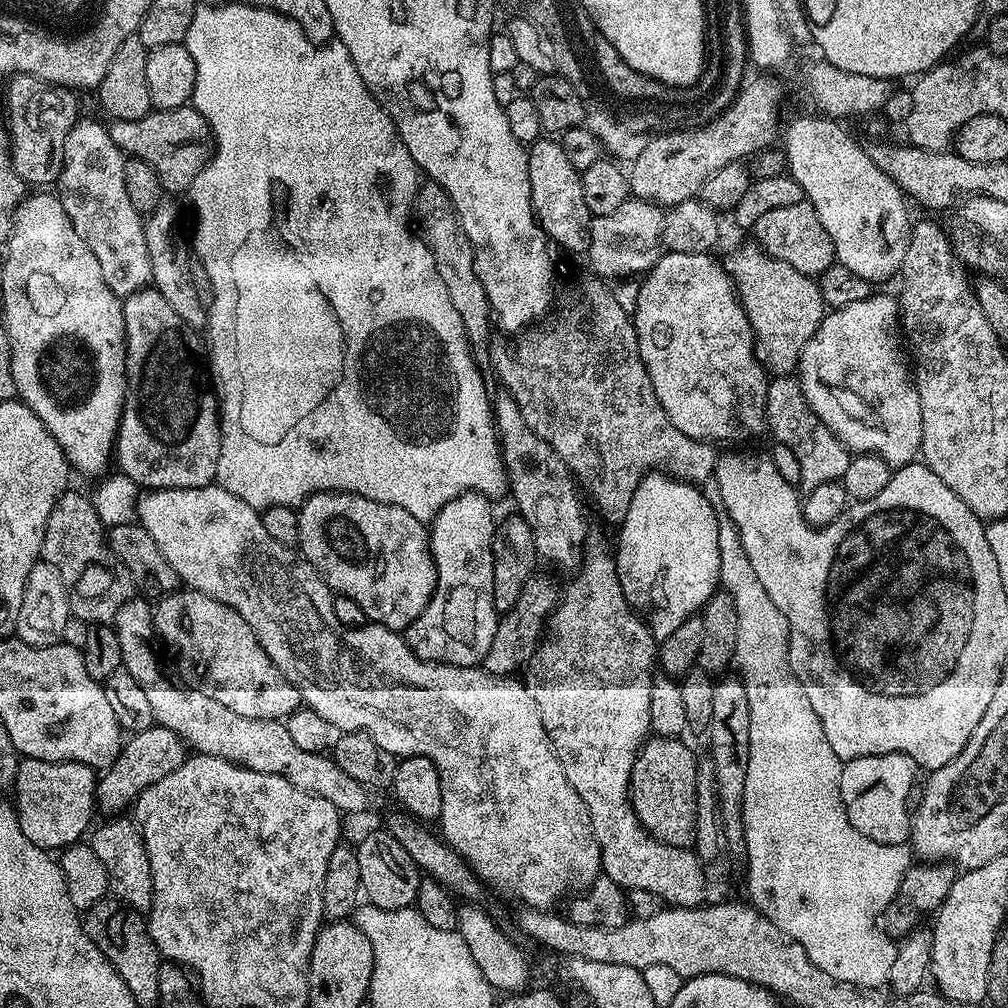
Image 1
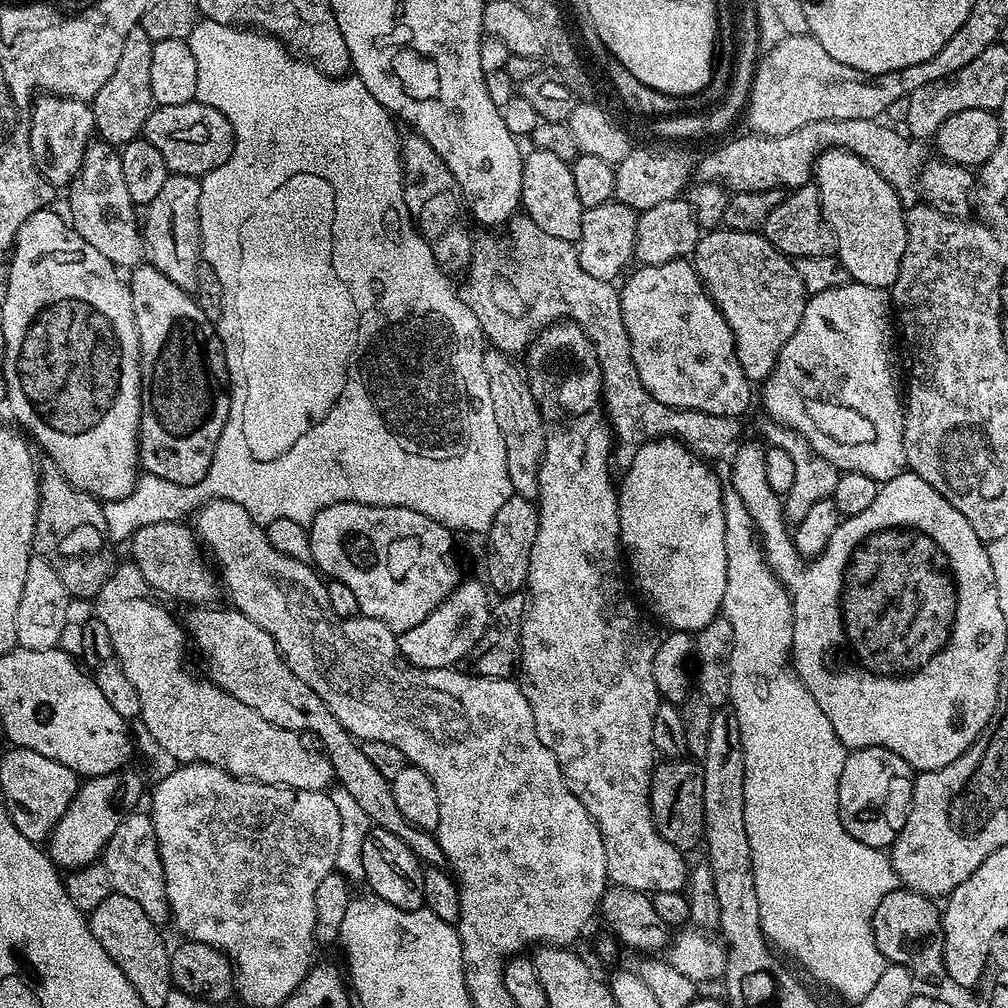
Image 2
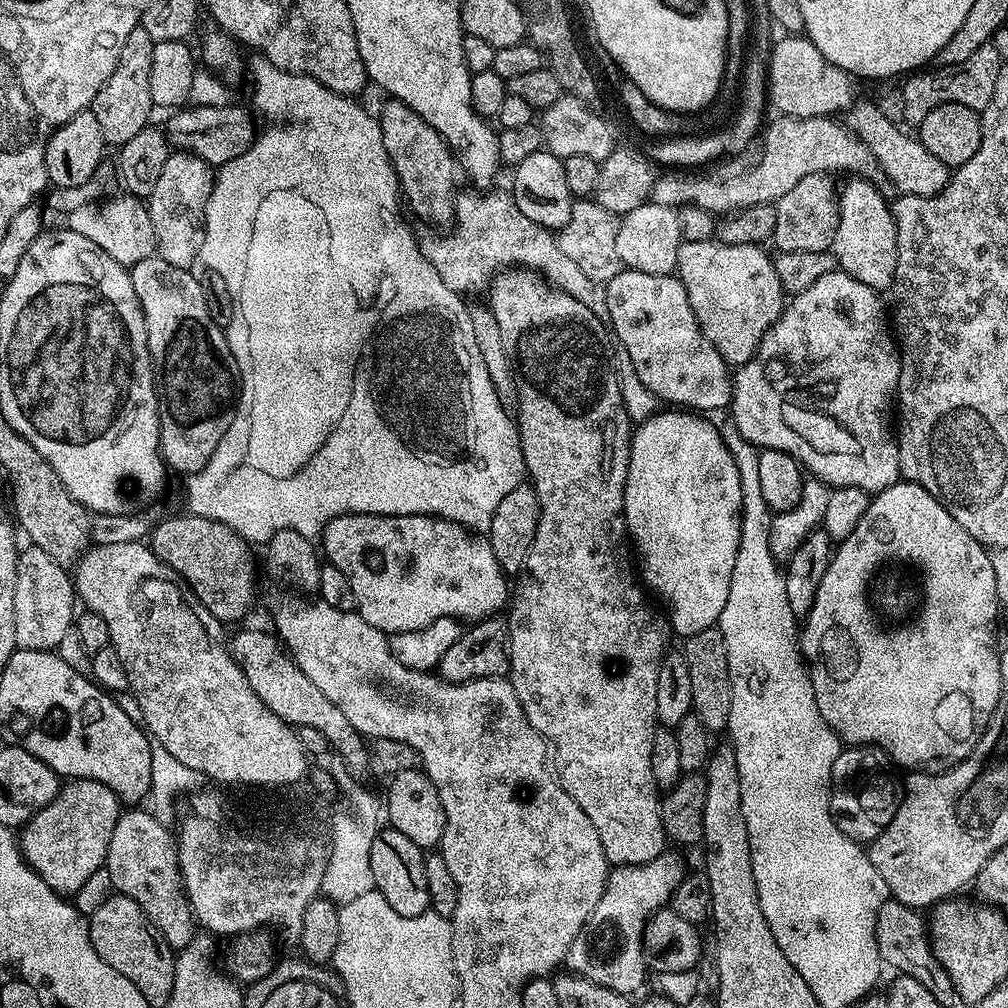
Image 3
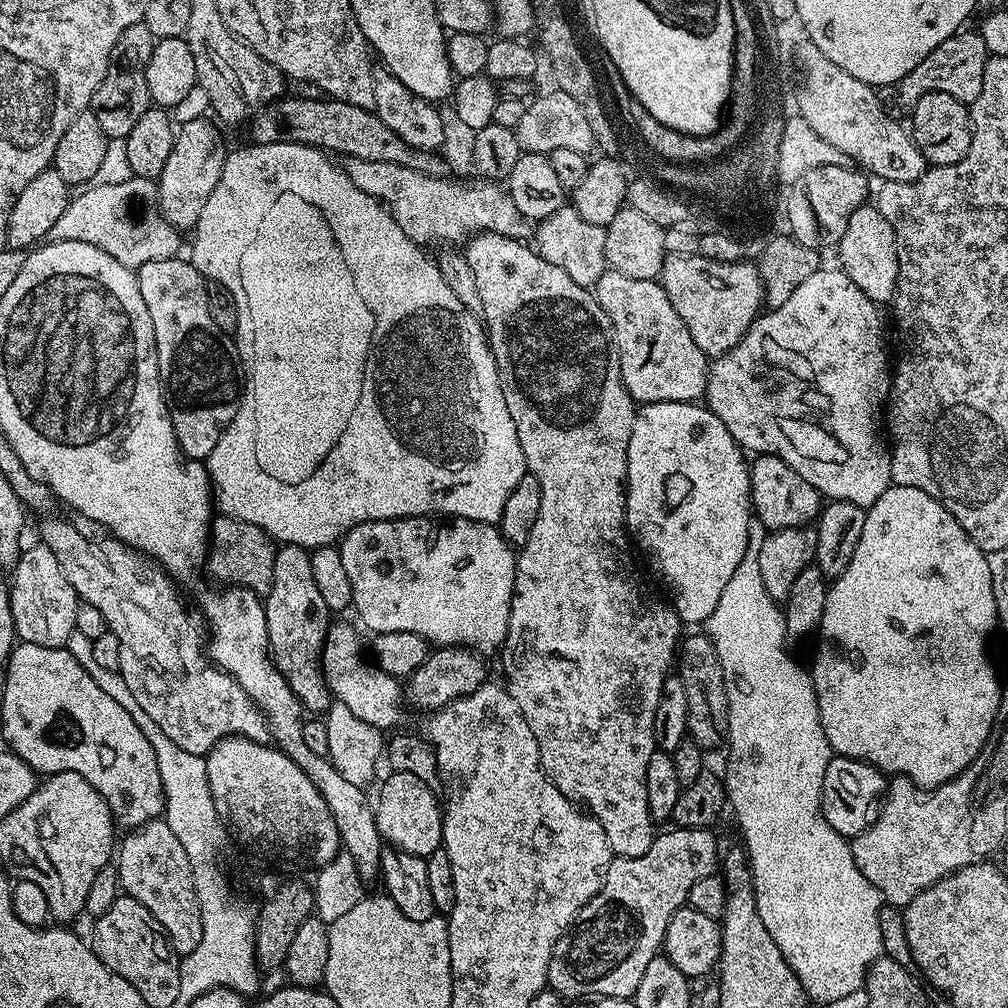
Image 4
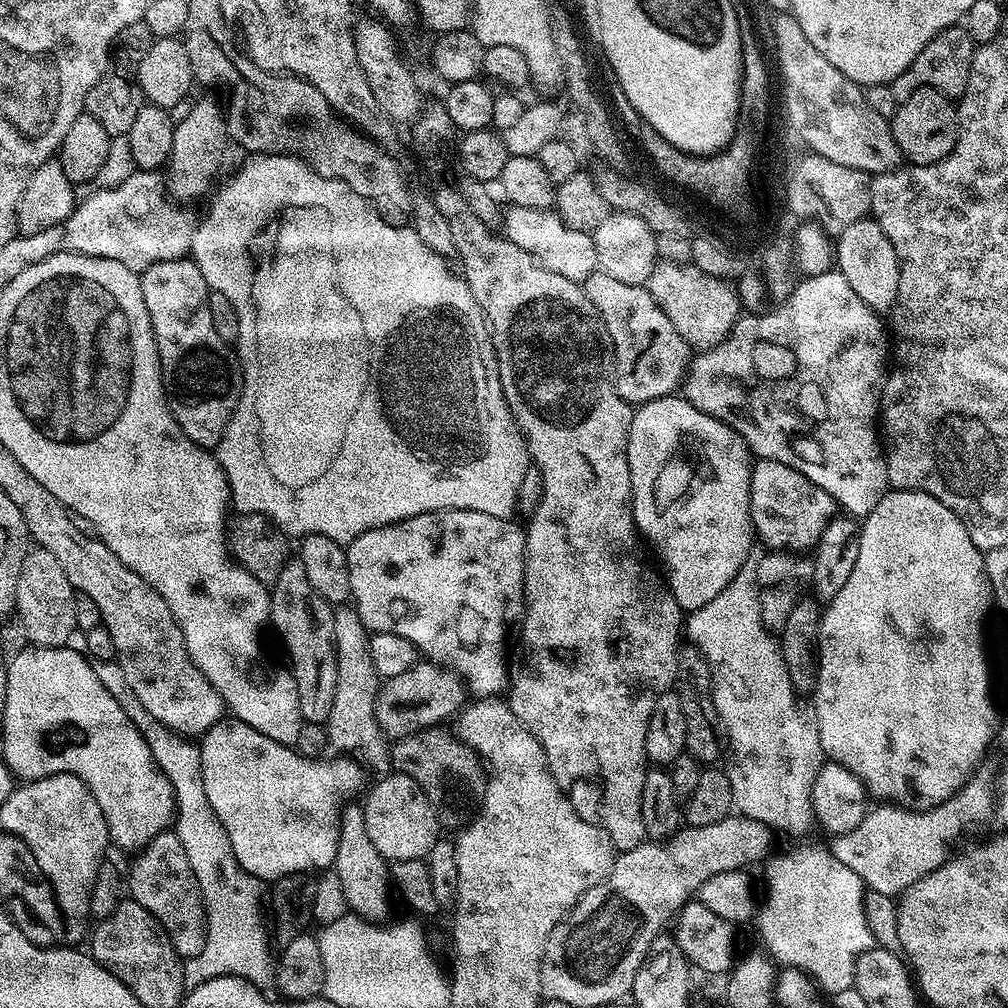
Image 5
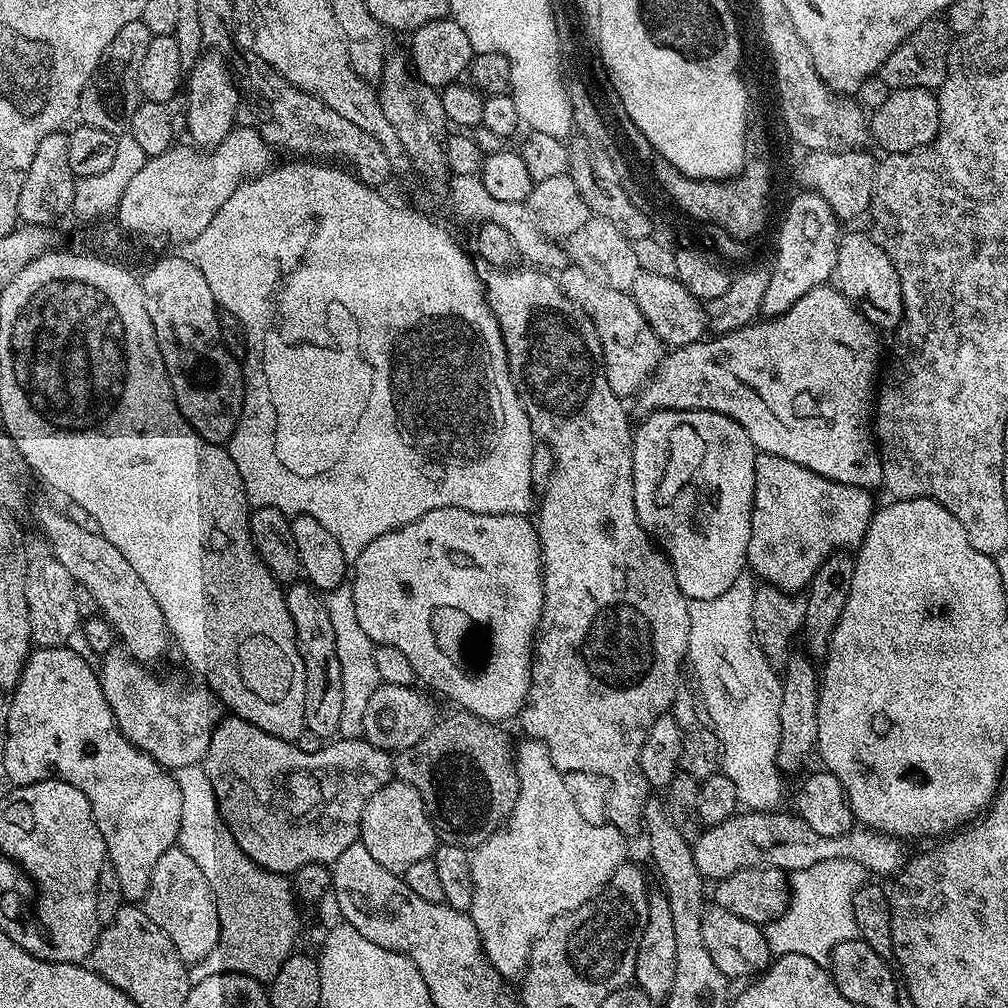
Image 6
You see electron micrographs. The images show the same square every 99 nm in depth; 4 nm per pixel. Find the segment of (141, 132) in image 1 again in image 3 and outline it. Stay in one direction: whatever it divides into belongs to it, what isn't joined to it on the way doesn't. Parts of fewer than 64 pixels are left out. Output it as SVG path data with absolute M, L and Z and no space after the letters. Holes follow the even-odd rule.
M200 102L173 111L166 123L166 135L173 149L189 152L207 164L219 166L238 158L256 141L258 127L252 121L253 113L247 107L235 108L235 103L214 104Z

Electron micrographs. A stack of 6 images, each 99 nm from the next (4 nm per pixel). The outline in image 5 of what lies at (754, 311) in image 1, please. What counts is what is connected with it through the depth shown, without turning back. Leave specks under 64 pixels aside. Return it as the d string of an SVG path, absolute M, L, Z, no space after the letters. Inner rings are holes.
M657 262L646 287L662 314L670 318L674 330L682 334L692 350L712 348L725 340L742 315L742 305L733 285L729 281L702 274L702 270L692 263Z

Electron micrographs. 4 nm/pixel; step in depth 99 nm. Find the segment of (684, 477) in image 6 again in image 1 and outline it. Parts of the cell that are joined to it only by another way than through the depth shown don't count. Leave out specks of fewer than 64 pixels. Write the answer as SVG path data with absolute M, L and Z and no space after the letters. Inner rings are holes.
M649 472L642 482L638 482L638 490L634 490L634 498L630 498L630 510L626 510L626 518L618 525L620 541L614 547L614 559L622 594L628 605L646 621L657 641L674 634L686 618L697 615L720 584L718 518L707 495L700 491L687 480L677 480L662 472Z

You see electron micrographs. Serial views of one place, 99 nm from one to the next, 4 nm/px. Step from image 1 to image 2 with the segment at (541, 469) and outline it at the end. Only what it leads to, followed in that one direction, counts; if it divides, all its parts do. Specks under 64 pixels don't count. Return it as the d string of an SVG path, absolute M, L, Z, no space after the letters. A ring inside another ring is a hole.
M485 347L482 366L486 370L486 383L490 385L490 399L494 406L494 419L498 422L498 430L502 430L502 442L506 442L506 470L510 474L510 486L513 493L535 501L540 494L538 486L538 470L540 460L544 456L544 420L540 416L540 407L536 405L534 394L528 385L528 377L519 363L511 364L509 357L497 348Z

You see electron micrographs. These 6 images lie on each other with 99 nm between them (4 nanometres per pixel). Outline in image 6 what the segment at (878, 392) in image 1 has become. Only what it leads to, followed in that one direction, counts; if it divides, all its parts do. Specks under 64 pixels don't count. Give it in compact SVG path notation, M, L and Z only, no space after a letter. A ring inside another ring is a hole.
M821 286L810 290L810 294L802 294L802 298L798 298L798 302L794 302L794 306L790 306L790 310L786 310L781 316L764 318L759 322L753 322L744 328L727 334L713 335L711 337L713 340L701 338L692 344L671 349L661 359L655 372L649 376L643 388L640 389L638 401L640 400L645 413L673 408L674 410L690 410L691 412L706 410L707 412L726 414L731 420L738 422L738 426L742 426L742 430L746 430L746 434L750 434L750 442L761 453L786 458L790 462L798 462L798 466L802 466L806 470L814 470L814 474L825 476L834 482L876 490L884 482L880 450L874 439L874 385L878 380L876 367L880 364L880 340L876 336L879 336L877 328L853 306L851 300L847 300L839 287Z

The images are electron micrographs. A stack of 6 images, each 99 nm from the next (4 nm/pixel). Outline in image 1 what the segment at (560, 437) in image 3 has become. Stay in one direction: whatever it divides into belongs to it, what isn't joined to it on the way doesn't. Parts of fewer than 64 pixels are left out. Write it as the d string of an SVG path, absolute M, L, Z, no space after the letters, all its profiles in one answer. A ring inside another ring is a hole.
M596 544L587 549L584 559L575 573L576 576L568 584L568 589L563 589L556 608L546 625L546 635L536 645L536 653L526 665L523 673L523 683L528 685L534 702L538 702L538 714L542 714L542 726L548 732L548 741L556 752L558 762L562 762L562 770L566 770L566 778L570 778L570 786L578 790L582 802L586 802L586 810L592 819L592 829L596 835L596 841L600 847L600 863L603 875L609 876L618 886L625 890L650 890L665 905L673 908L698 908L705 903L704 899L704 864L692 848L675 848L669 844L658 842L642 826L638 814L632 808L630 789L632 786L632 771L636 762L636 756L640 753L640 747L645 740L649 739L652 723L650 722L650 690L652 689L652 677L658 664L658 641L653 636L647 623L638 615L636 609L628 605L628 600L622 594L620 579L616 573L616 562L611 551L608 552L602 545Z

